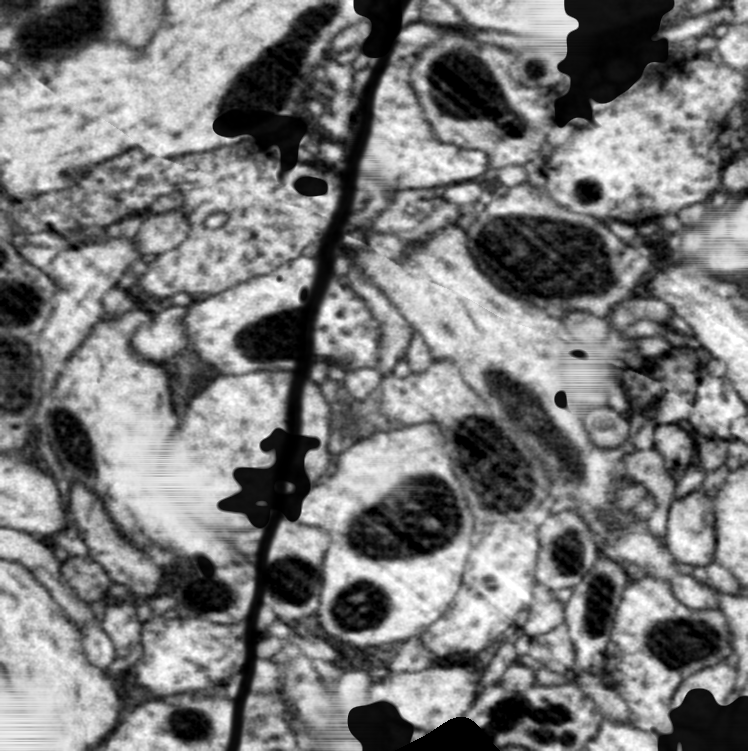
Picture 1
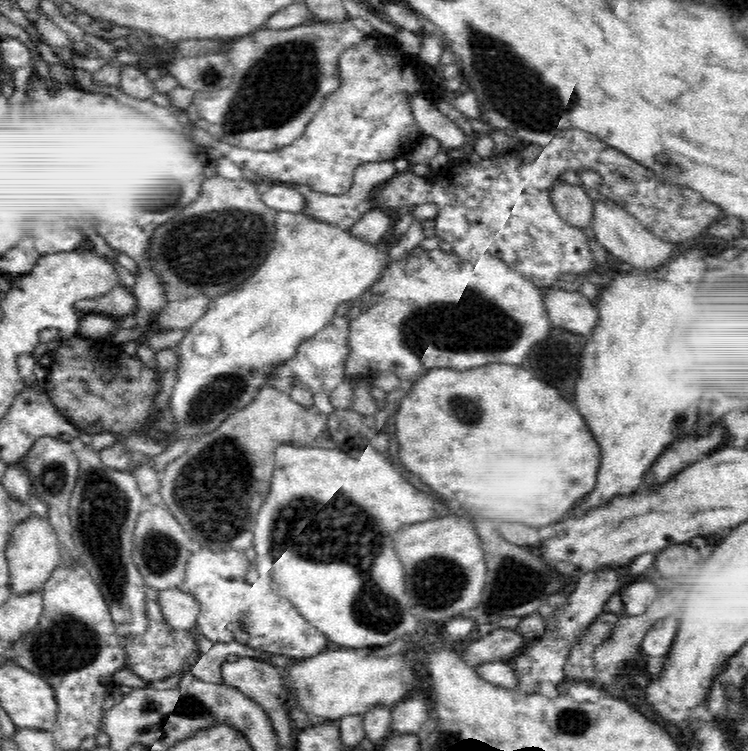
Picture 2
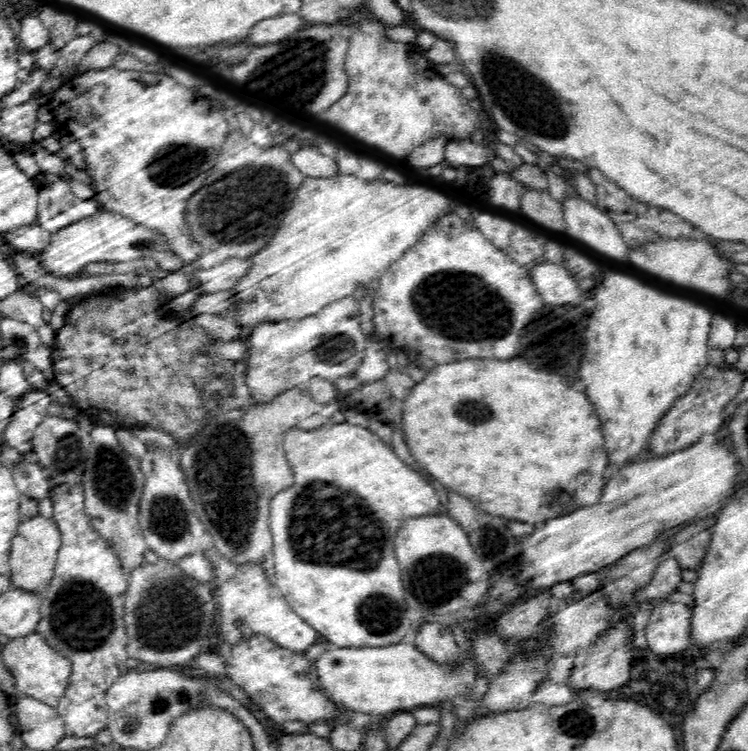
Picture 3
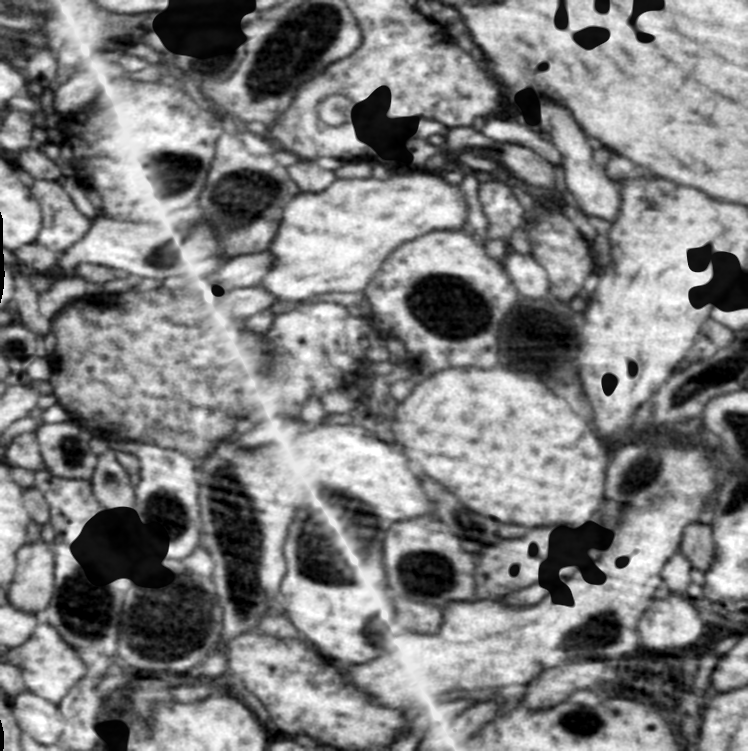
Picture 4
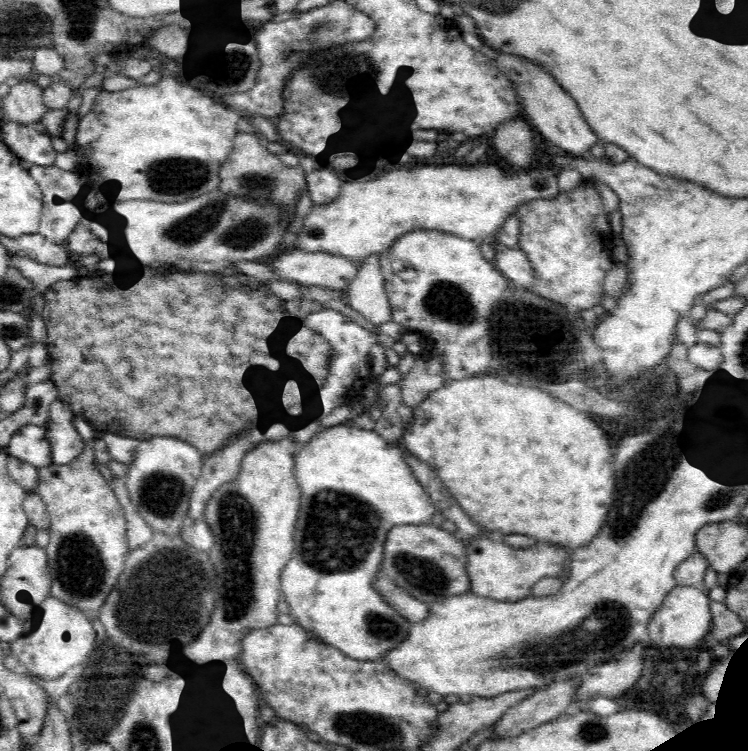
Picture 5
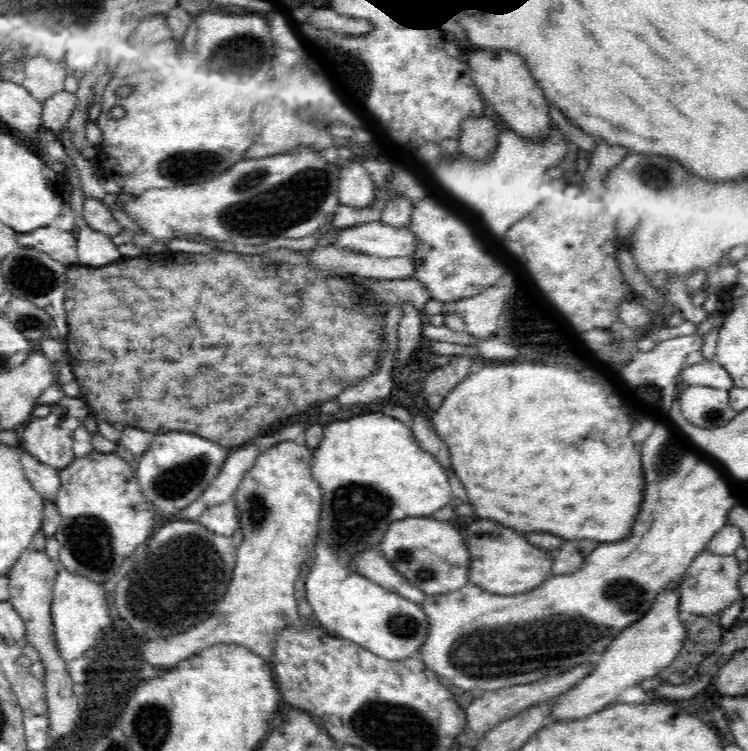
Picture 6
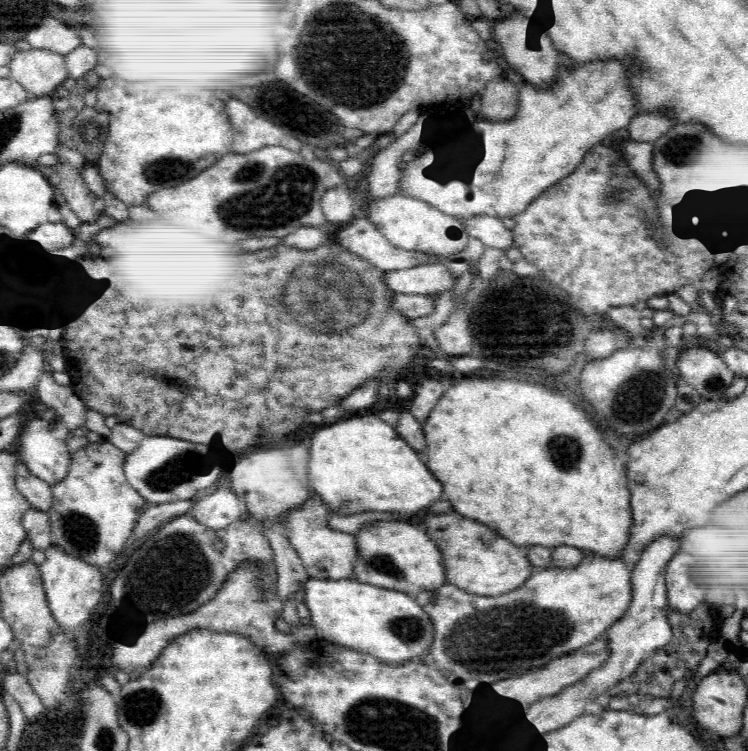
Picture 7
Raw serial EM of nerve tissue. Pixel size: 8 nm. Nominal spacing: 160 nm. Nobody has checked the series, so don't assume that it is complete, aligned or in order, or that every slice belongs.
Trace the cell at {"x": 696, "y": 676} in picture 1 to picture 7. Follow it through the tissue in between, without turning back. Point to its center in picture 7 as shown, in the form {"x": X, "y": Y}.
{"x": 74, "y": 588}

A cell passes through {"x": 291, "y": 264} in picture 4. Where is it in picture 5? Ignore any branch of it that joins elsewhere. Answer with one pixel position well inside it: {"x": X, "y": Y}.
{"x": 366, "y": 219}

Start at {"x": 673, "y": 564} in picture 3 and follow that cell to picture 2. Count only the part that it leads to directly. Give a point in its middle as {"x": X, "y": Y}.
{"x": 636, "y": 598}

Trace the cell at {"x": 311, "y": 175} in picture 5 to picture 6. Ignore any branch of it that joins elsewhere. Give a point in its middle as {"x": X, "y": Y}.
{"x": 356, "y": 190}

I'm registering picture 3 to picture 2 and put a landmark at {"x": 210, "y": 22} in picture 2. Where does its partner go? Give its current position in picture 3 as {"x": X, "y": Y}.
{"x": 205, "y": 36}

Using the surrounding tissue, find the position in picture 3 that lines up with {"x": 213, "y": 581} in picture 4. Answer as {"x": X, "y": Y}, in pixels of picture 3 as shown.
{"x": 212, "y": 566}

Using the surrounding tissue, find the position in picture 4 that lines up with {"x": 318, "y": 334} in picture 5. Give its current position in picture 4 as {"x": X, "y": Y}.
{"x": 314, "y": 326}

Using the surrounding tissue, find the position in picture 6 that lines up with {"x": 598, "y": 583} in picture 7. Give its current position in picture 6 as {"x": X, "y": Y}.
{"x": 617, "y": 574}

